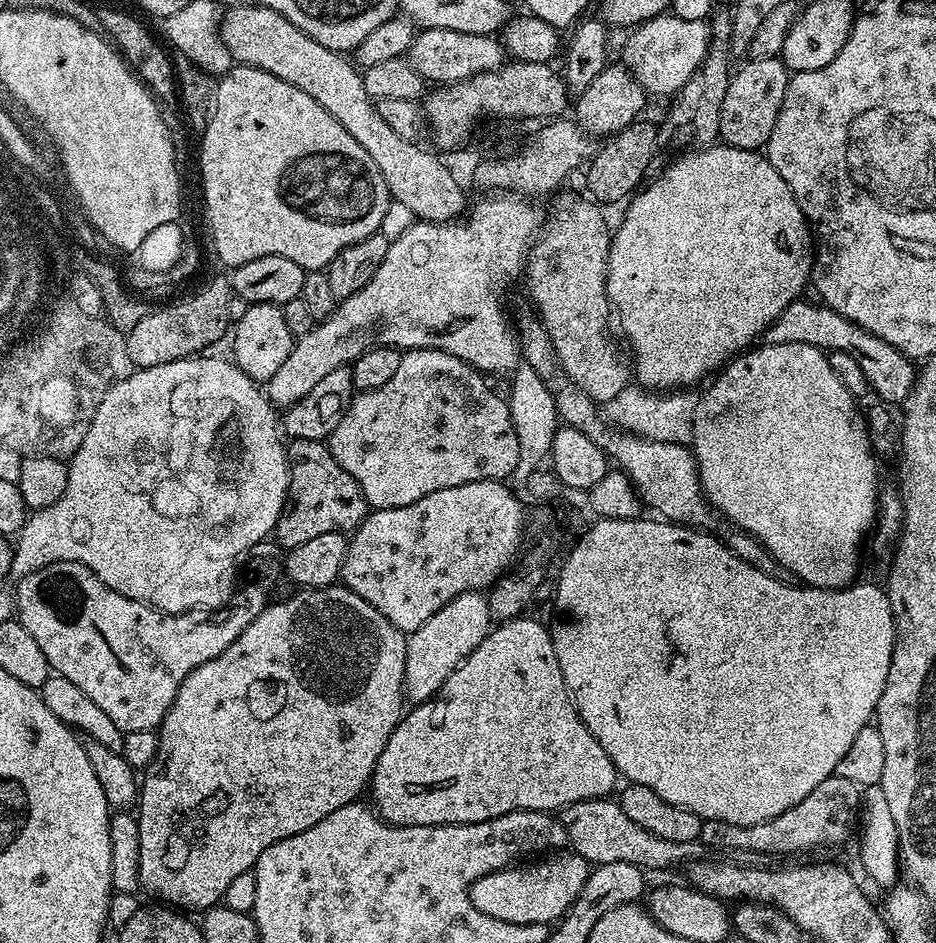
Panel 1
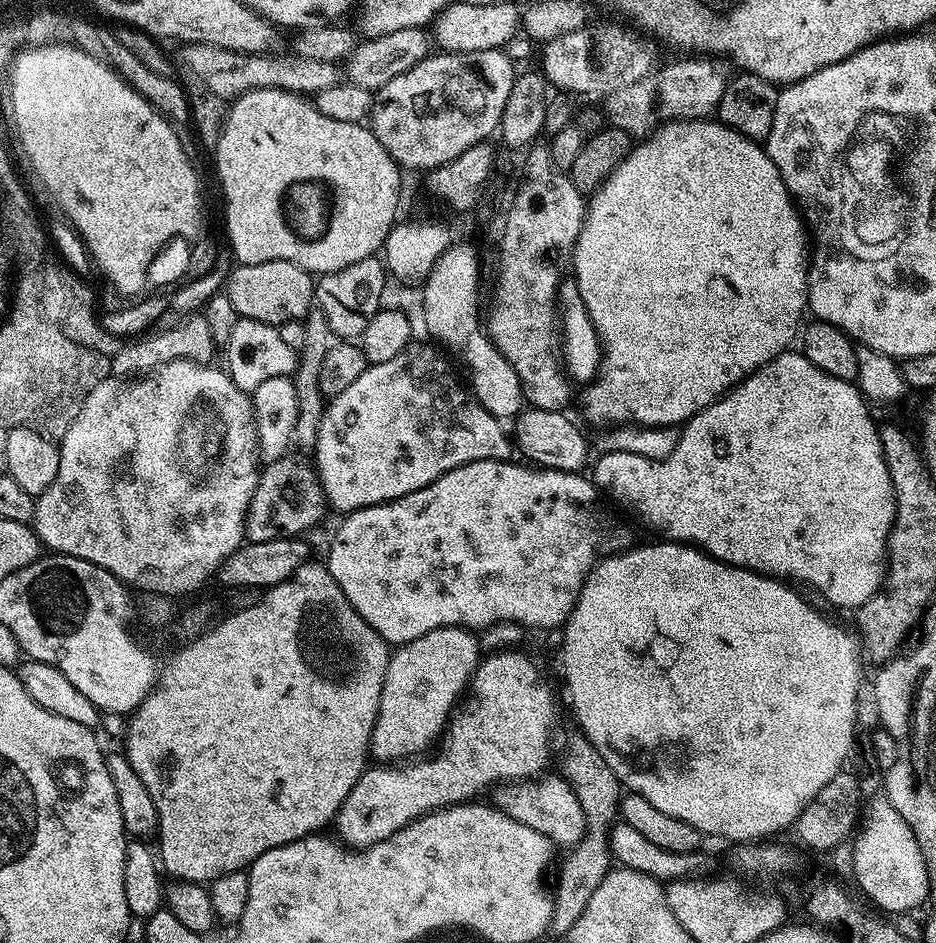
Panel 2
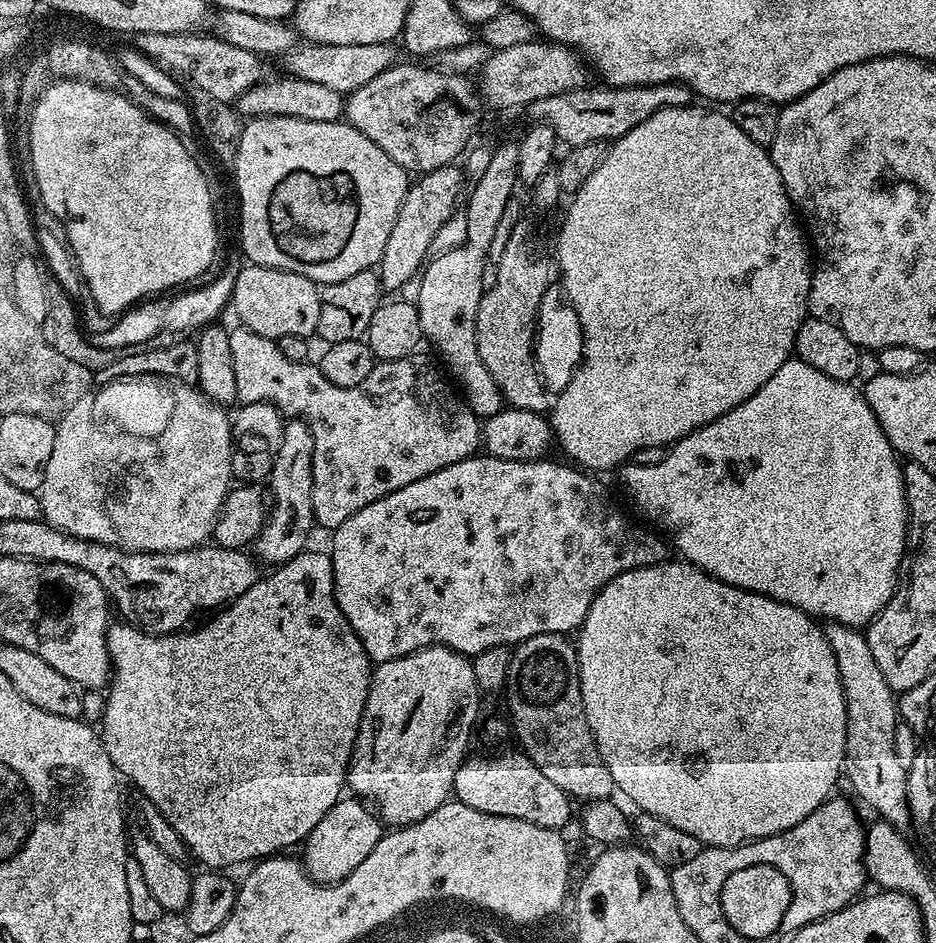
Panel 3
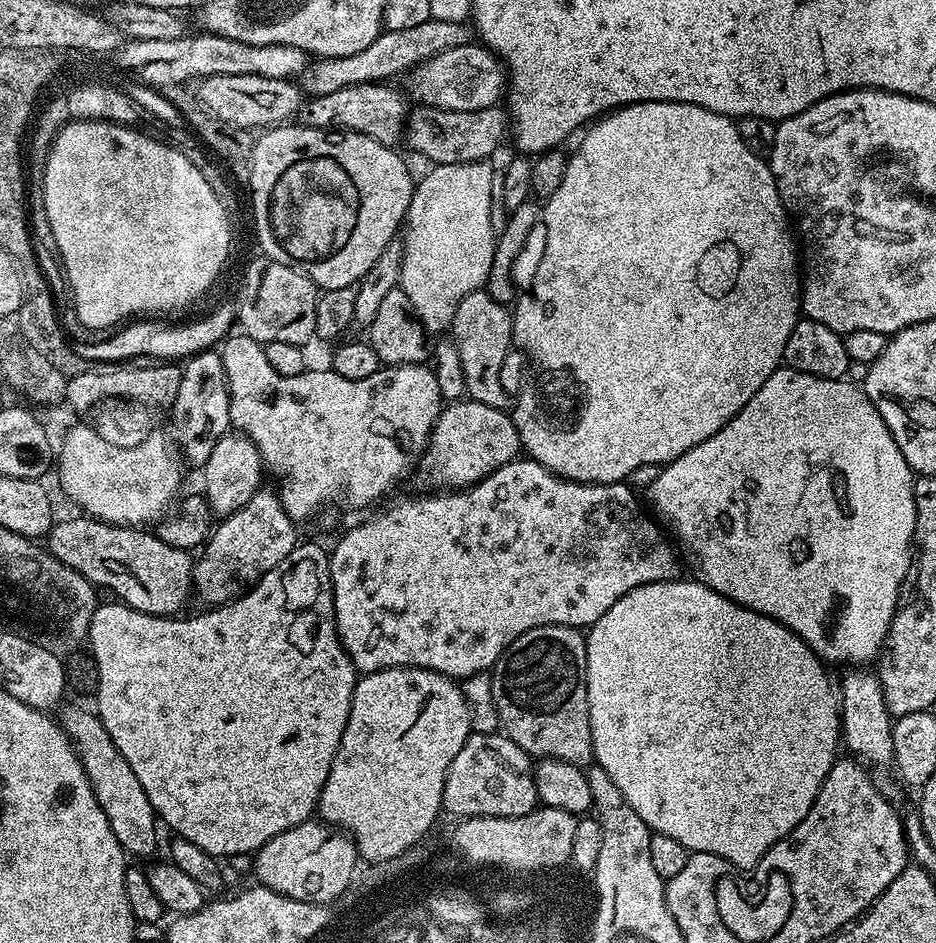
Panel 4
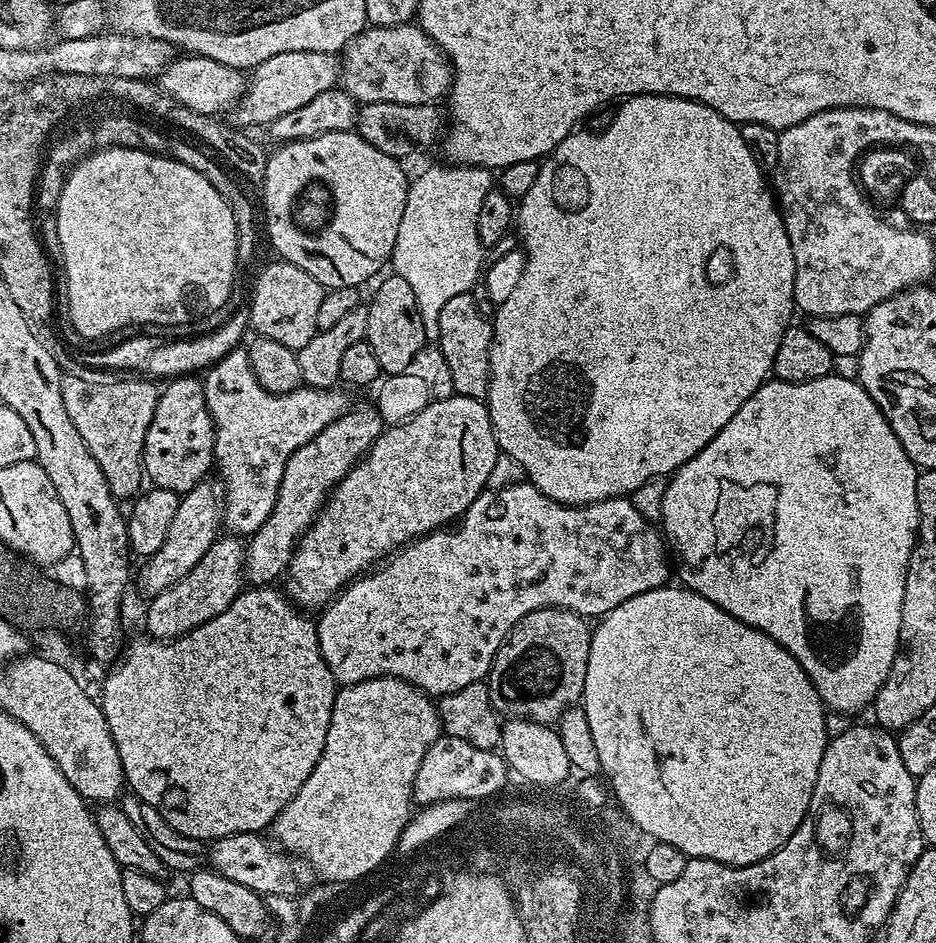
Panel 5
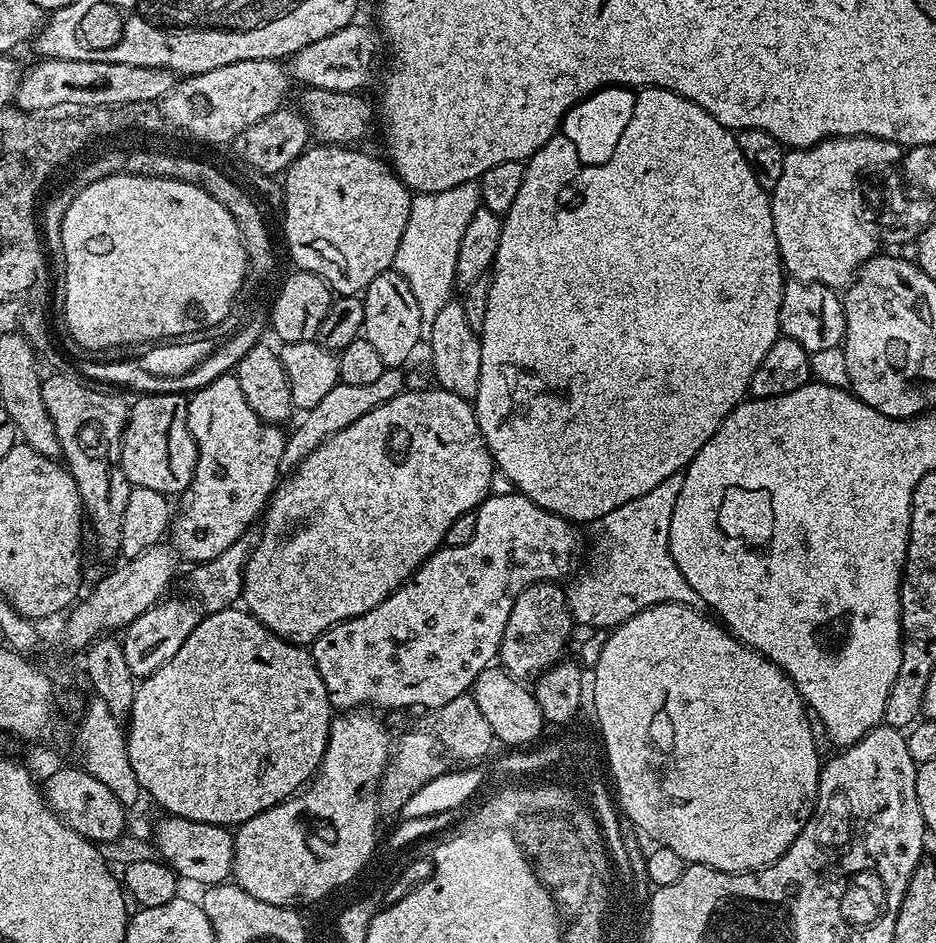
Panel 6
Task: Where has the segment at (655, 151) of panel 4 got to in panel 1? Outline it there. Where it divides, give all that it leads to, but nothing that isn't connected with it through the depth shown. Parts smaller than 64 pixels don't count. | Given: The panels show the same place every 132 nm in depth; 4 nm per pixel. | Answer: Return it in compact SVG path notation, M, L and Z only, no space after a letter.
M717 142L707 148L697 148L695 150L685 151L657 180L649 179L627 201L628 209L624 212L624 217L620 220L620 229L615 229L614 235L611 237L608 245L608 303L620 315L620 324L624 327L624 336L628 339L628 344L632 347L632 352L636 355L636 364L634 360L634 380L637 385L641 385L651 390L688 390L699 380L707 381L713 374L719 373L729 360L741 355L745 350L751 349L763 337L764 331L774 322L774 318L778 318L778 314L782 314L782 310L786 310L786 306L790 306L790 302L801 299L800 292L805 287L809 287L812 278L812 262L814 259L814 233L808 223L808 219L802 214L802 210L798 206L798 202L794 198L794 194L790 194L790 186L786 186L786 182L782 182L782 174L778 174L778 170L774 170L774 166L770 166L767 155L761 154L759 151L751 152L750 150L742 150L741 148L732 148L726 143Z

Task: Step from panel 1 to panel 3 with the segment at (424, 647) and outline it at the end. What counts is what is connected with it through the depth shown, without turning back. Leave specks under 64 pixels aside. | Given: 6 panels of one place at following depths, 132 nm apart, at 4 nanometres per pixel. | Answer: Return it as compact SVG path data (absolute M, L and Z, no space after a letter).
M440 644L412 652L409 656L376 664L372 669L370 690L366 694L366 706L362 710L362 722L358 726L358 738L354 742L354 750L348 763L347 787L353 788L357 792L353 793L361 801L374 806L376 815L385 825L391 826L393 829L405 828L407 824L413 824L430 814L434 814L434 810L438 810L438 806L449 803L454 786L454 774L458 774L458 766L469 755L468 743L472 740L472 727L475 726L476 719L480 716L480 699L482 699L482 693L474 678L471 659L463 656L460 652L444 648Z

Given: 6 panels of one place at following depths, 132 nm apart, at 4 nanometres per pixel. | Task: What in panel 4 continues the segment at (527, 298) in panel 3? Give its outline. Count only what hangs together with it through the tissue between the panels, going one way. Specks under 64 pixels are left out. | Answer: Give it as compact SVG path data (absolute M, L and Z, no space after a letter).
M487 290L466 294L466 298L462 298L462 302L458 302L458 310L452 319L450 340L456 345L458 358L461 359L467 395L491 408L507 409L510 404L510 395L502 388L501 375L502 364L514 348L512 342L512 312L505 305L496 301Z

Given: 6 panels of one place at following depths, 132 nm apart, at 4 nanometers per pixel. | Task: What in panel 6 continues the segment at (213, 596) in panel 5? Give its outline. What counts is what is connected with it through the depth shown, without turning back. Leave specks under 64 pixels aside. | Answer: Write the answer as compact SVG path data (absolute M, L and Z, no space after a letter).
M168 599L157 602L153 608L147 608L142 615L134 618L134 622L130 622L128 627L123 629L122 654L126 658L130 674L134 677L146 677L154 670L158 670L158 666L170 662L170 658L178 654L182 642L190 638L194 626L198 626L202 618L201 609L191 599Z

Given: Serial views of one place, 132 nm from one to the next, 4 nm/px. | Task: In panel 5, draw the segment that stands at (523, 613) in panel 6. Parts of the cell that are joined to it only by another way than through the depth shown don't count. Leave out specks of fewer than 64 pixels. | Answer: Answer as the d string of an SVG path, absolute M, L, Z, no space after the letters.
M539 608L523 616L512 627L486 677L490 702L501 717L533 720L539 724L552 726L559 721L567 708L581 703L593 633L593 629L590 624L588 628L588 624L589 621L585 617L565 608Z

